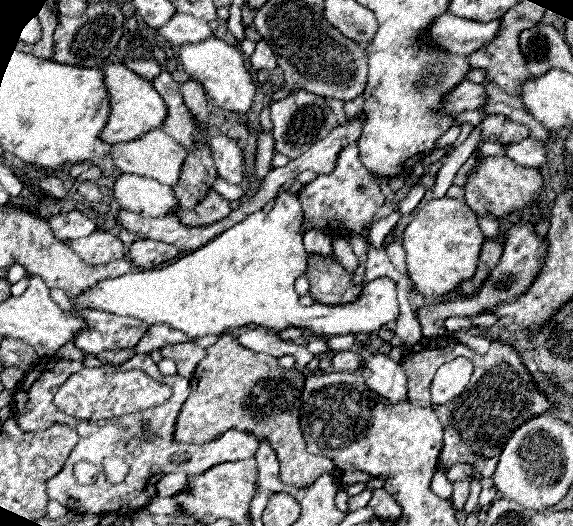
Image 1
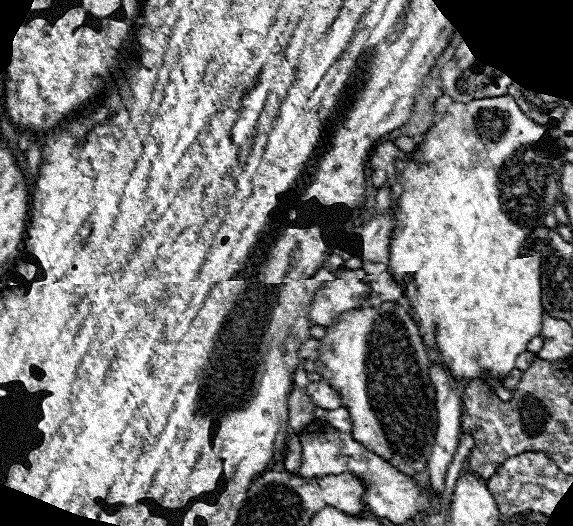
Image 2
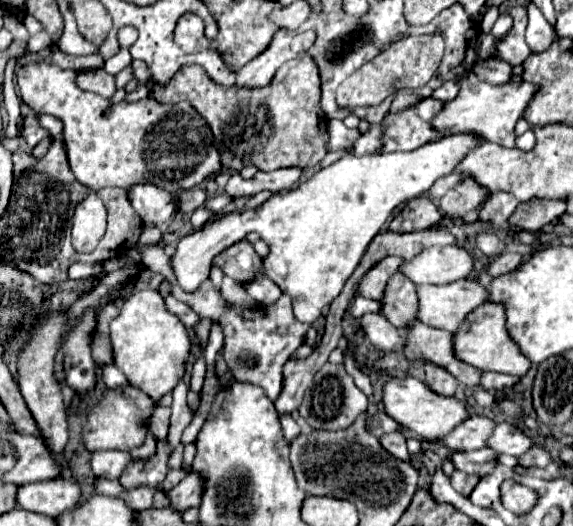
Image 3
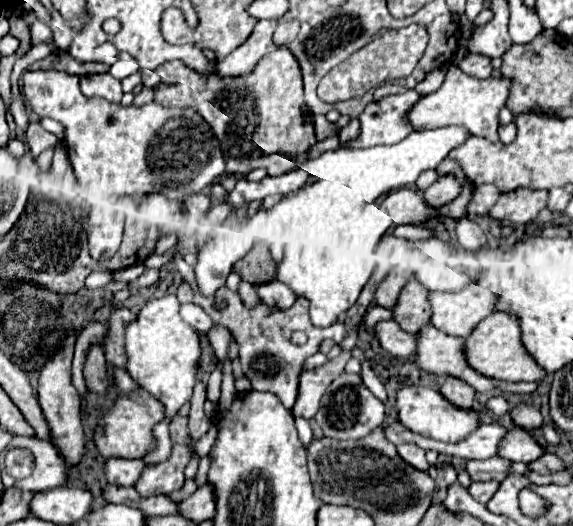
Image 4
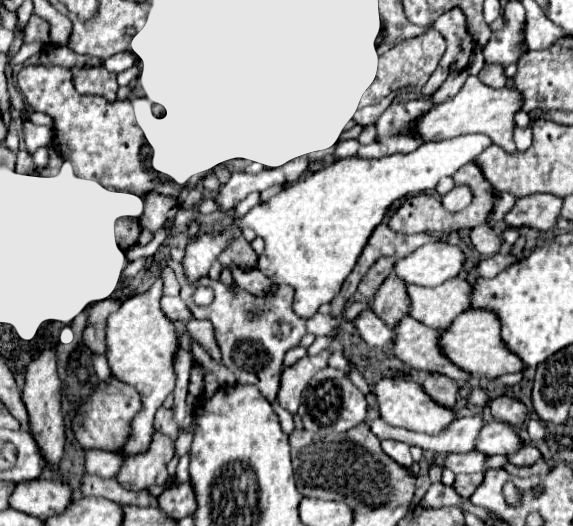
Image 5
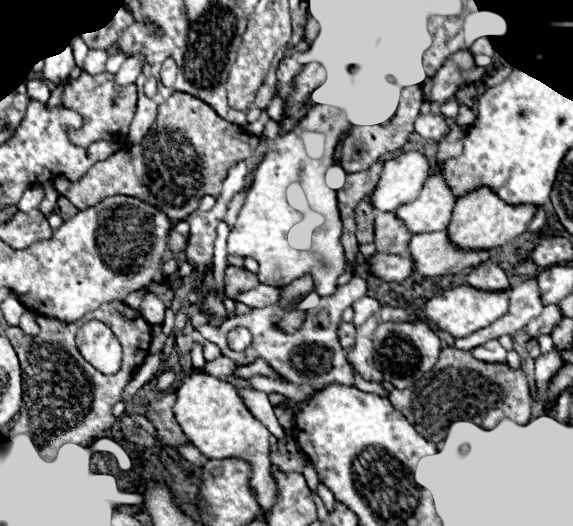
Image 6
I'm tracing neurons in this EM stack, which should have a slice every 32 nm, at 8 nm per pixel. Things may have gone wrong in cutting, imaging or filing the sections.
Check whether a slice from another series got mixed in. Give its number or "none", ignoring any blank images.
2

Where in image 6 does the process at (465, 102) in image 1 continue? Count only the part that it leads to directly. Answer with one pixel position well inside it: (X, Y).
(342, 524)

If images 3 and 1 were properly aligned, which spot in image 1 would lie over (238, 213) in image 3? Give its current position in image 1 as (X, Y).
(310, 329)

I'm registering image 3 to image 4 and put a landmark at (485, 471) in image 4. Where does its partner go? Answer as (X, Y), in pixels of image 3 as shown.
(468, 463)

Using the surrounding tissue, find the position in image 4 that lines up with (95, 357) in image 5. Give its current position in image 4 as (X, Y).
(112, 365)

